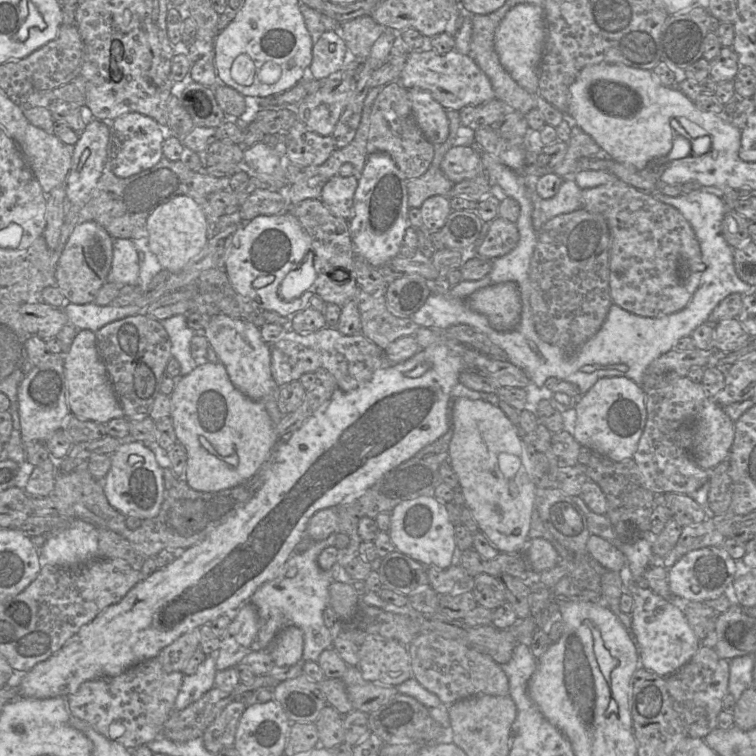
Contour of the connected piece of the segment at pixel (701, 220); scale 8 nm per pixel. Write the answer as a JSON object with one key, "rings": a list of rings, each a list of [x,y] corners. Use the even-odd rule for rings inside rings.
{"rings":[[[701,189],[677,197],[666,196],[658,190],[649,194],[677,209],[689,222],[699,242],[706,269],[699,287],[682,310],[659,317],[642,317],[612,303],[603,325],[593,337],[575,351],[561,352],[561,363],[569,364],[568,368],[574,371],[578,370],[579,378],[571,378],[568,382],[578,389],[580,395],[586,393],[603,377],[622,376],[641,386],[647,367],[655,359],[674,349],[680,338],[690,336],[699,325],[707,323],[714,308],[724,298],[732,293],[754,294],[755,286],[744,282],[737,275],[734,266],[734,248],[728,244],[722,233],[722,220],[727,211],[722,197]],[[585,366],[589,370],[581,371]]]}

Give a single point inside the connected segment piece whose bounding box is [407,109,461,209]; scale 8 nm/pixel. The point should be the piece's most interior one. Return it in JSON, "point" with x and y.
{"point":[433,182]}

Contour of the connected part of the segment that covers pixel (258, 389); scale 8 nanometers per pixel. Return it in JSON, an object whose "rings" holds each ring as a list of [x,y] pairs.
{"rings":[[[215,315],[208,318],[204,331],[209,344],[225,366],[231,382],[238,390],[256,401],[262,401],[266,396],[279,390],[280,387],[272,374],[270,345],[263,341],[260,328],[252,323],[226,315]]]}

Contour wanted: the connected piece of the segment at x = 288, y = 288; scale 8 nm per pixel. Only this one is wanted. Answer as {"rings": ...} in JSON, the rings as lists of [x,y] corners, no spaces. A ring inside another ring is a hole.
{"rings":[[[310,251],[306,259],[300,264],[298,268],[290,271],[279,287],[279,296],[291,301],[299,298],[316,279],[316,272],[313,267],[313,253]]]}

